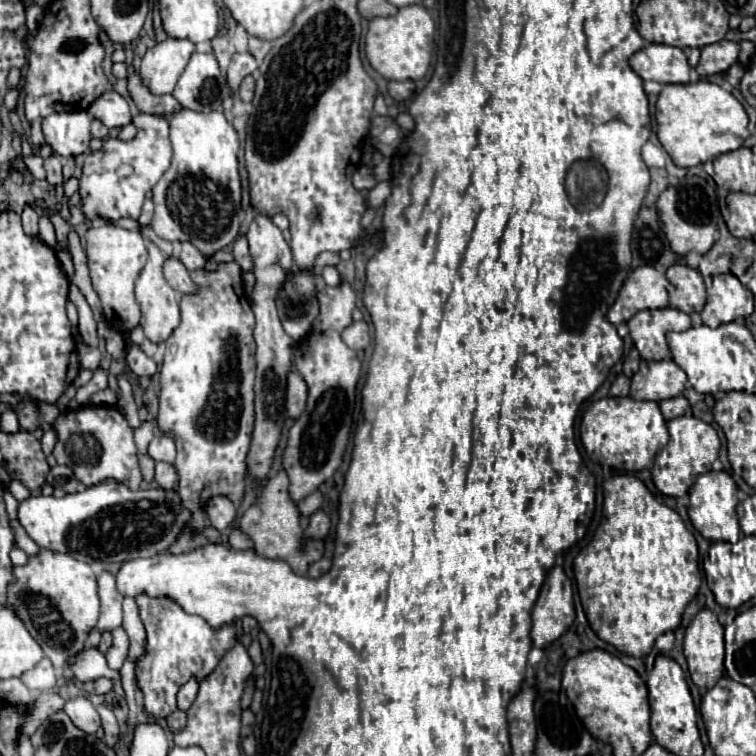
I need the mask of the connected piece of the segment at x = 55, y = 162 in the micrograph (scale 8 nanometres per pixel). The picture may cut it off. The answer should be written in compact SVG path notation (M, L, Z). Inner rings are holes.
M49 156L45 160L45 172L47 172L47 182L49 184L63 184L63 176L61 176L61 162L57 156Z

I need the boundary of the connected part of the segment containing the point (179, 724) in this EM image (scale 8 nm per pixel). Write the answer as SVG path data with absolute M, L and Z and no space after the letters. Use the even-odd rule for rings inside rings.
M175 710L171 716L167 716L167 724L169 724L169 730L173 734L179 732L181 728L185 728L185 722L187 722L187 714L181 710Z

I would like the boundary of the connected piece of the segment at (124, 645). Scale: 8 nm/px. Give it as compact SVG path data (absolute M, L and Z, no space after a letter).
M115 628L111 634L113 634L113 644L111 644L111 648L107 650L105 658L107 658L107 662L109 662L109 666L111 666L113 670L121 670L121 666L123 666L123 662L125 662L125 658L127 658L129 640L127 640L127 634L125 634L123 628Z

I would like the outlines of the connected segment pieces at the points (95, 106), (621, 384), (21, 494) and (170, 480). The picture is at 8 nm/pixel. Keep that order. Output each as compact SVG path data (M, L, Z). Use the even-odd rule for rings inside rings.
M109 90L103 96L99 96L87 110L93 118L101 120L107 128L123 128L131 124L131 110L125 98L121 98L117 92Z
M625 374L617 376L617 380L611 386L611 396L627 396L629 394L629 384L631 384L631 380Z
M11 480L11 484L9 484L9 492L17 498L17 502L23 502L23 500L27 500L27 498L31 496L29 488L27 488L25 484L21 484L19 480Z
M155 462L155 482L165 490L171 490L173 486L177 486L175 468L167 462Z

